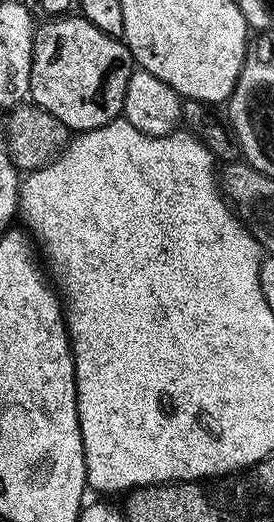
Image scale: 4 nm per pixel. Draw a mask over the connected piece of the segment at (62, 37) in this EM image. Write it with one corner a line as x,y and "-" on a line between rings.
51,17
35,28
30,98
34,106
57,117
72,132
82,133
122,116
133,60
122,38
107,35
85,18
67,18
71,17

